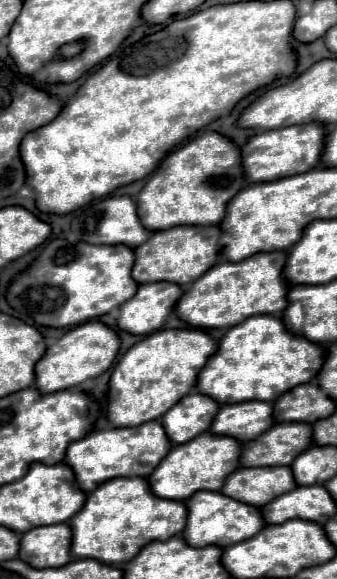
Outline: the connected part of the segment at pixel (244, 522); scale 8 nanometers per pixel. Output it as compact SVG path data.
M219 491L195 493L185 503L189 509L189 515L187 515L187 527L183 531L183 539L193 547L207 547L207 545L229 547L229 545L235 545L237 541L245 541L245 539L257 535L265 527L265 519L261 517L259 507L241 503Z

